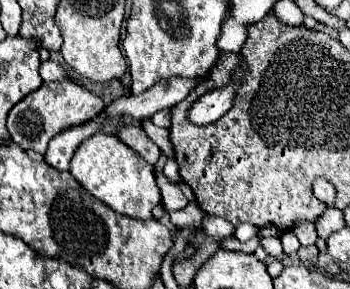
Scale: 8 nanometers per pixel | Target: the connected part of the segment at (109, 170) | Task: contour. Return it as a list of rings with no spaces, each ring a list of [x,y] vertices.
[[[97,132],[87,142],[83,142],[71,160],[71,174],[97,200],[135,220],[153,218],[151,210],[161,202],[161,190],[155,182],[153,166],[113,134]]]

